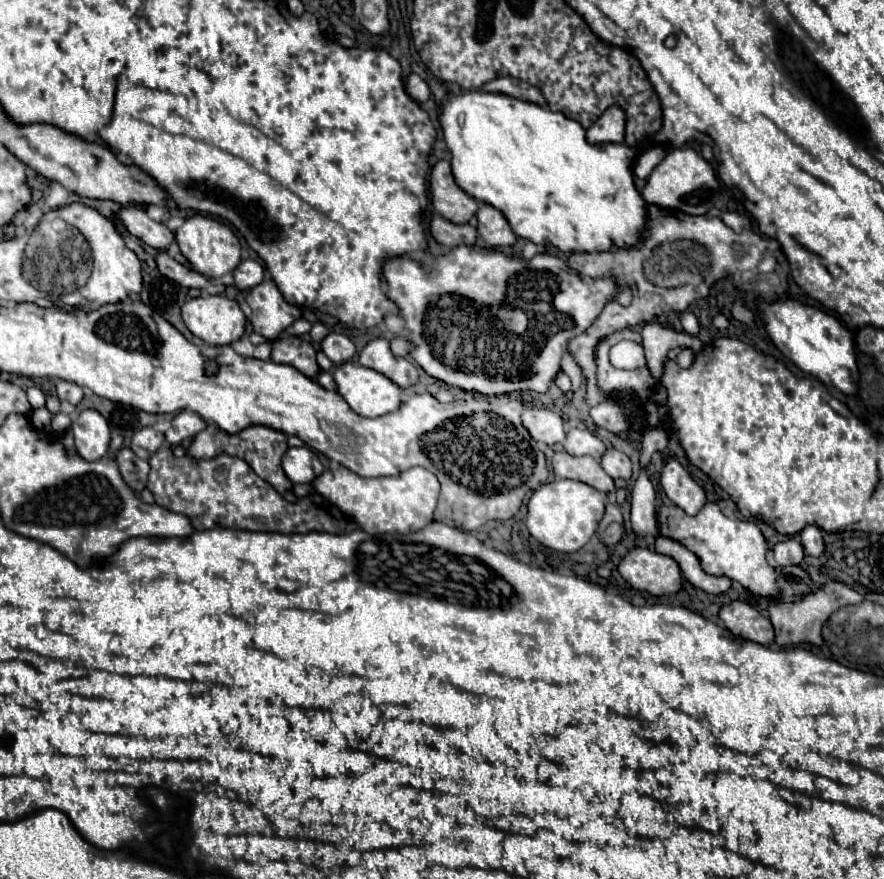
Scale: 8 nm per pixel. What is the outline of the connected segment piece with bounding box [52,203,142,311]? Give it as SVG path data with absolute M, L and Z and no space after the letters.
M72 203L68 207L52 211L52 219L54 217L60 217L68 225L76 227L86 237L86 241L88 241L88 245L92 249L92 259L94 259L92 275L90 275L86 287L74 293L74 307L76 309L96 311L102 305L126 301L130 293L140 293L142 291L142 265L140 265L140 259L136 257L134 251L130 251L124 245L122 235L116 231L112 221L108 221L96 209L86 207L82 203Z

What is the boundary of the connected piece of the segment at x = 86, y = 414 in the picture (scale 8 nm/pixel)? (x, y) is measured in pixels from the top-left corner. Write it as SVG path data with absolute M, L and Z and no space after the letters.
M84 409L75 421L76 451L86 461L96 461L106 455L110 443L110 427L104 415L96 409Z

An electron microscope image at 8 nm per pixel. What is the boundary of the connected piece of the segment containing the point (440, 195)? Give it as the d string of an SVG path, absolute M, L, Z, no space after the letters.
M438 161L434 165L430 175L430 189L436 213L452 223L468 223L478 209L476 199L458 187L450 161Z

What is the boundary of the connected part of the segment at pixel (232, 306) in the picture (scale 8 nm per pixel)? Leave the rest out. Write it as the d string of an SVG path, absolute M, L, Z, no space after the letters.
M202 295L196 299L188 299L182 305L182 319L194 337L200 337L208 345L230 345L244 335L246 329L246 315L242 313L240 305L234 299L222 295Z

